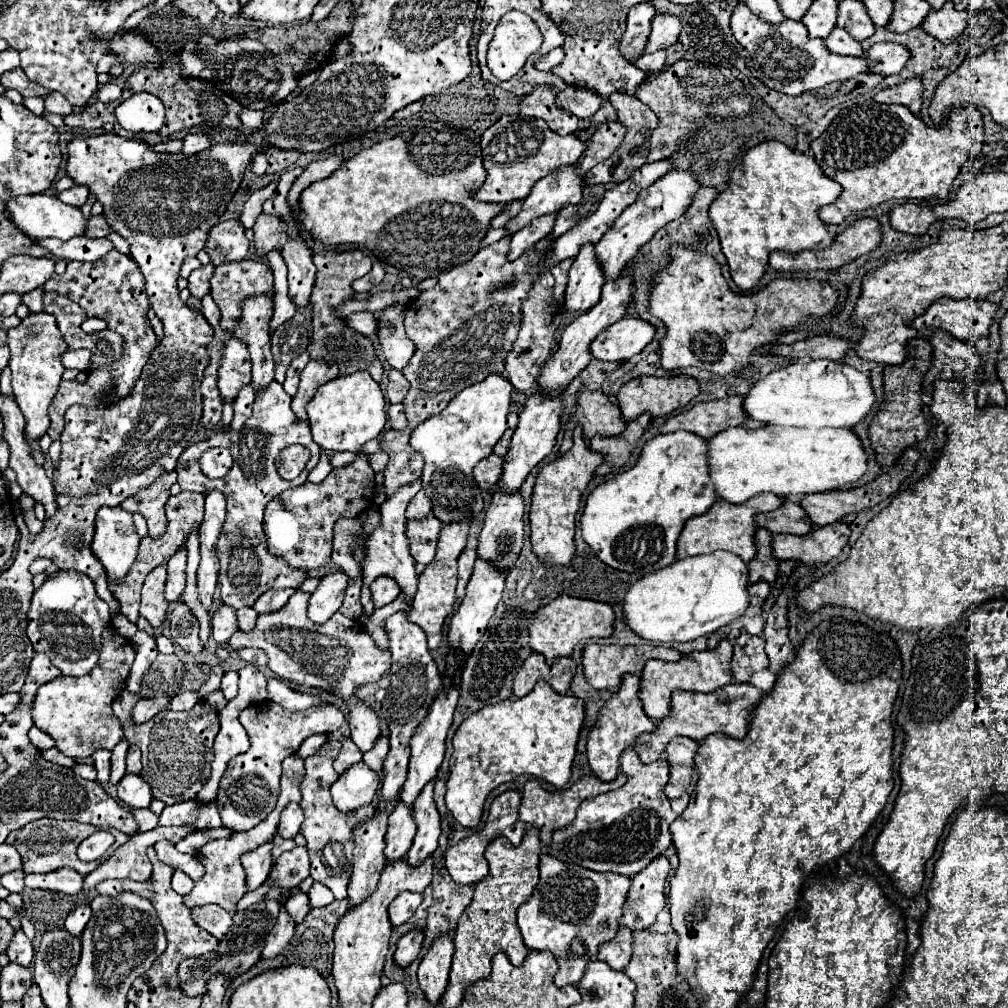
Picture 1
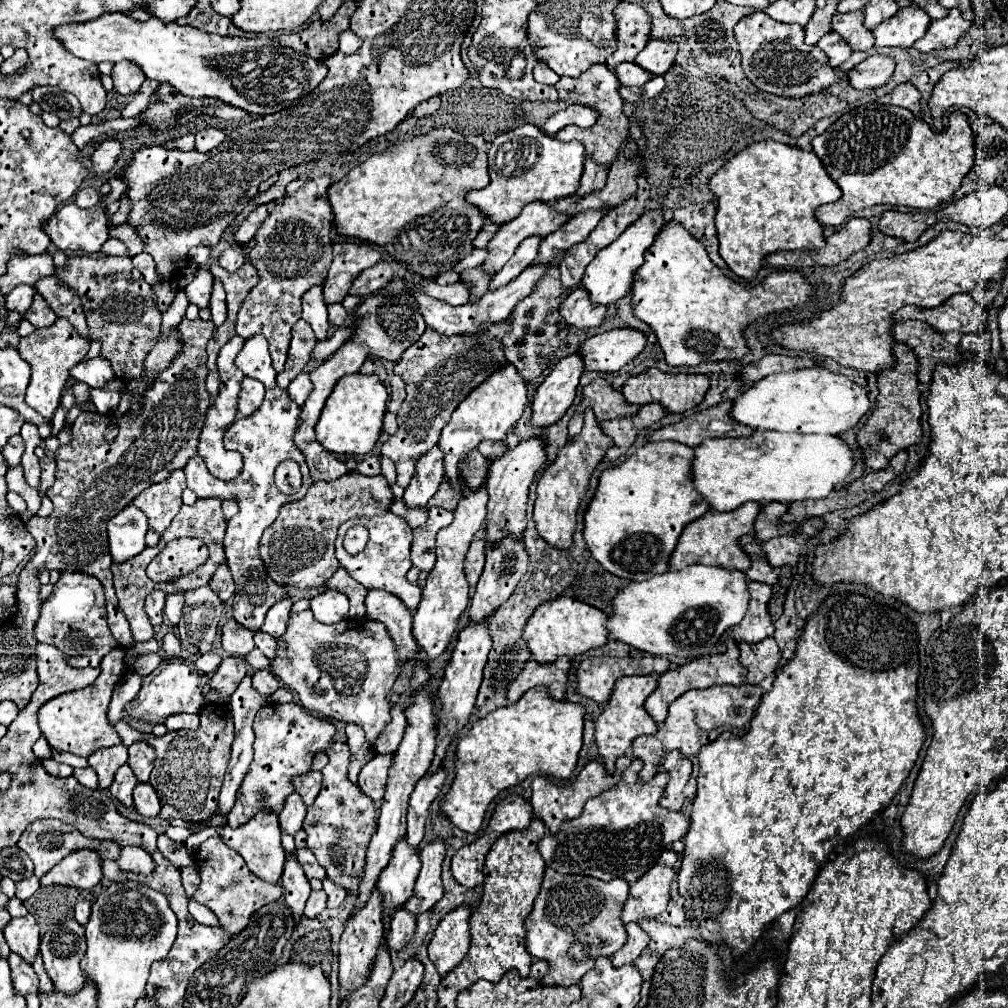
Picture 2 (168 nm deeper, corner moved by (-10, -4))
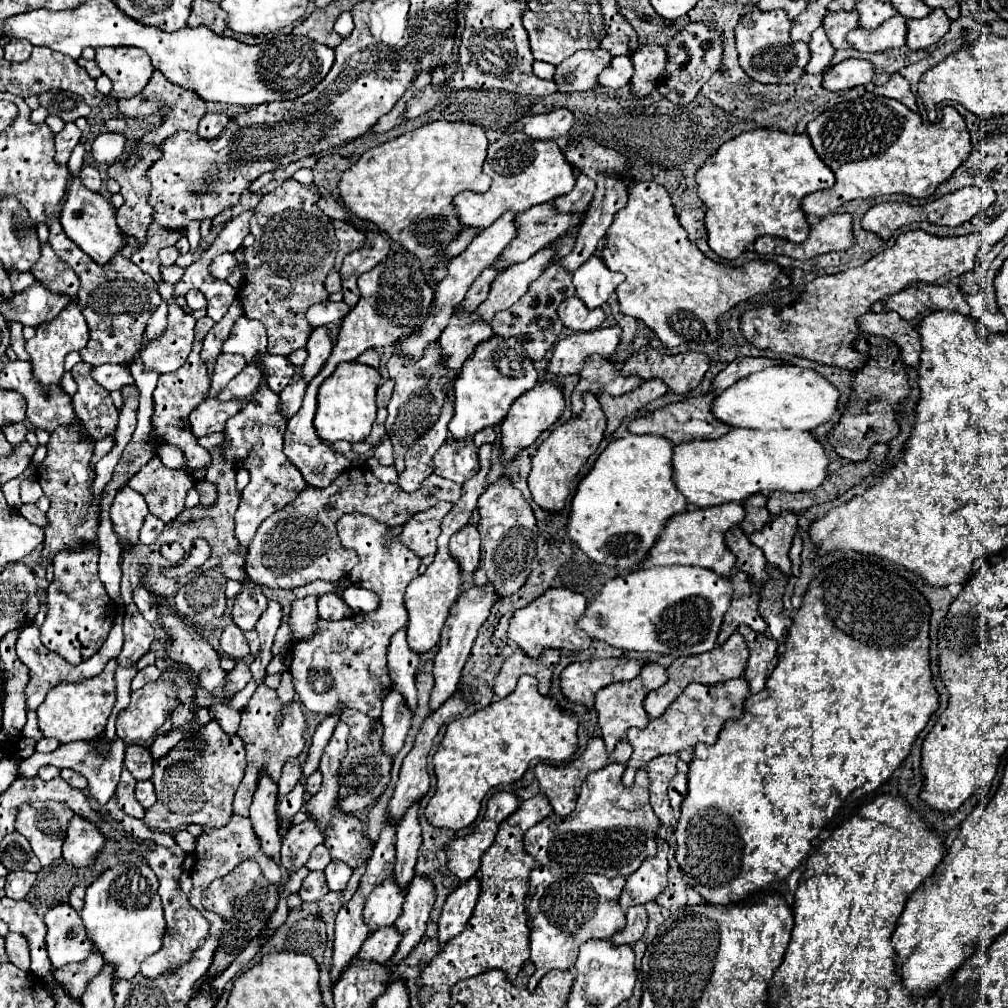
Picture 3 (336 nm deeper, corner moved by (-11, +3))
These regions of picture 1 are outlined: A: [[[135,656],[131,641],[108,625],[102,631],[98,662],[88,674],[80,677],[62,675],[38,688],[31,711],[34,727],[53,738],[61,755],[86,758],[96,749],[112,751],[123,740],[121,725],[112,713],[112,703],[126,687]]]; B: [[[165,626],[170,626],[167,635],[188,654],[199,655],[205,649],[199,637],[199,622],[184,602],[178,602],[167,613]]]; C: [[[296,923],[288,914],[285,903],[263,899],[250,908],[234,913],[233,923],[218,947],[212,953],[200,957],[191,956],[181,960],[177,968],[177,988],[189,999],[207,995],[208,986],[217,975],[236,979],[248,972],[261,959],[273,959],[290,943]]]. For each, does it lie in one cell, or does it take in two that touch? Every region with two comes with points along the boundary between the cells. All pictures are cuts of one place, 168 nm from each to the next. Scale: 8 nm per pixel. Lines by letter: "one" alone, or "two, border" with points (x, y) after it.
A: one
B: one
C: two, border (281, 903), (273, 928), (265, 938), (260, 955), (261, 958)

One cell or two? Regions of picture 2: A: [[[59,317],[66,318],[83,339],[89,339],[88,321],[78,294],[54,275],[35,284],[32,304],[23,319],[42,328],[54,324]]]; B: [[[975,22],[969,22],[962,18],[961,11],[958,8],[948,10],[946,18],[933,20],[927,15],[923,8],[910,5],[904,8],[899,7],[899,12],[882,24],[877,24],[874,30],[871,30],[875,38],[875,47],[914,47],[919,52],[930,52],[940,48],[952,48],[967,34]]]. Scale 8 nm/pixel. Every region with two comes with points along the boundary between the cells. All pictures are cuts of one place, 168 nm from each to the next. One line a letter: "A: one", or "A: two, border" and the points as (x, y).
A: two, border (35, 291), (41, 295), (49, 307), (59, 316)
B: two, border (932, 19), (925, 33), (913, 46)

